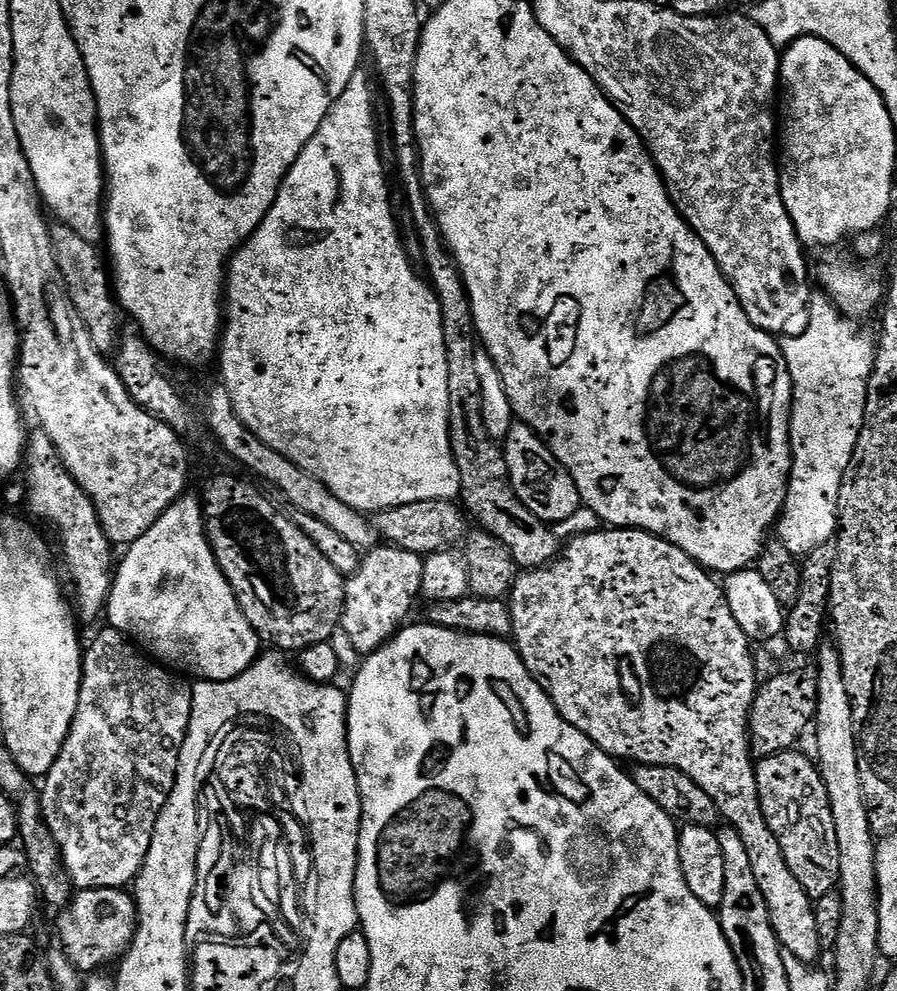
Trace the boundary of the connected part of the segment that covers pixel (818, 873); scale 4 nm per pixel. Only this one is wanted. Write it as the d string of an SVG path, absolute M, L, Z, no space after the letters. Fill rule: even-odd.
M789 750L784 752L784 760L761 759L755 765L756 785L760 791L762 814L768 819L770 830L776 835L790 874L798 878L798 882L809 894L819 898L834 888L832 807L819 767L813 761L811 764L806 757L795 756L796 754Z

